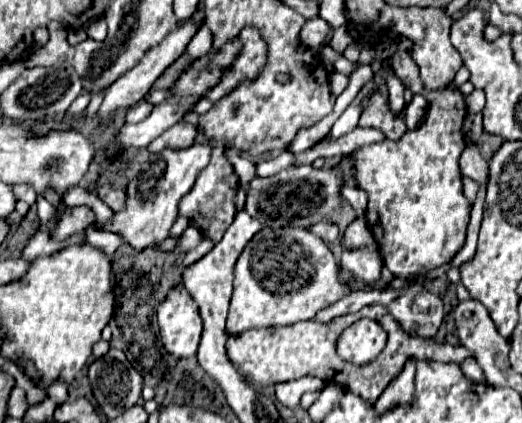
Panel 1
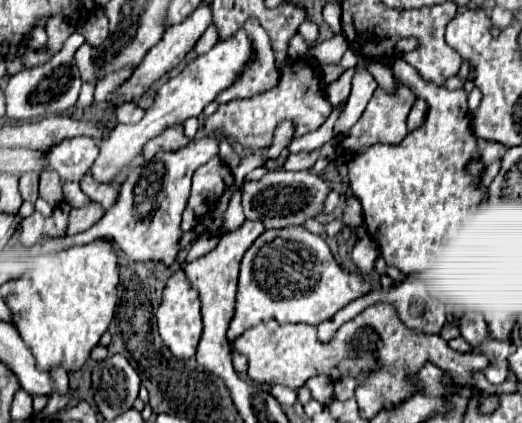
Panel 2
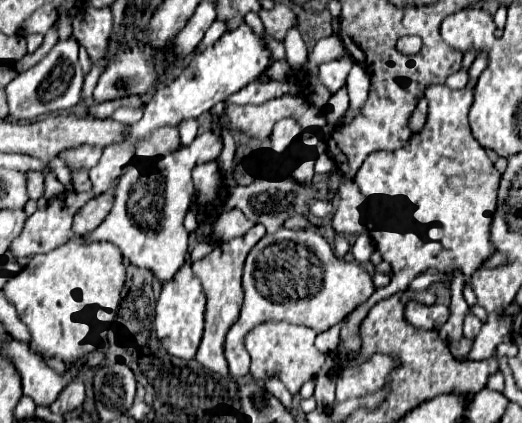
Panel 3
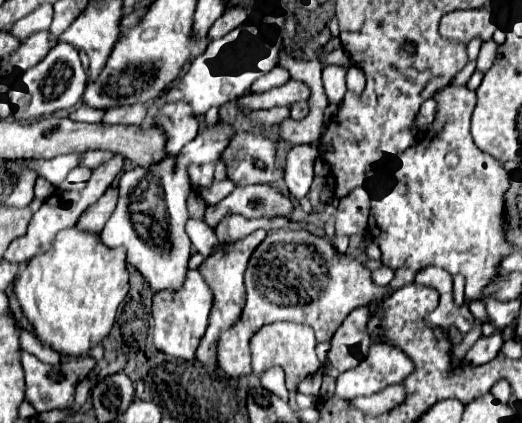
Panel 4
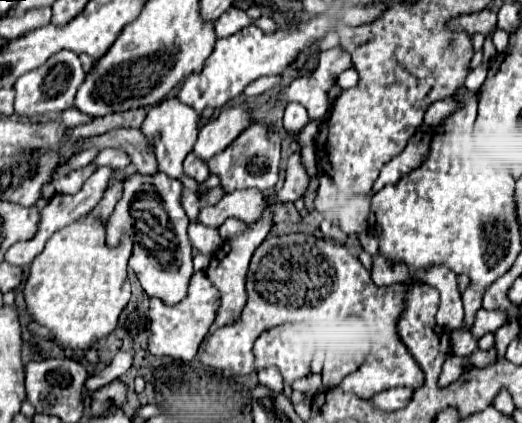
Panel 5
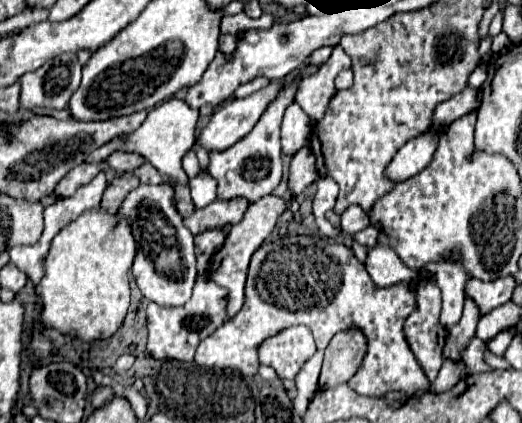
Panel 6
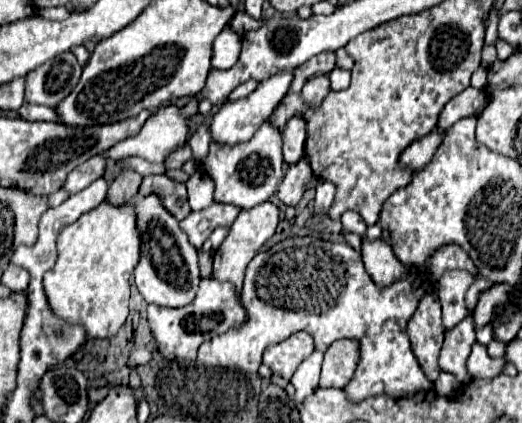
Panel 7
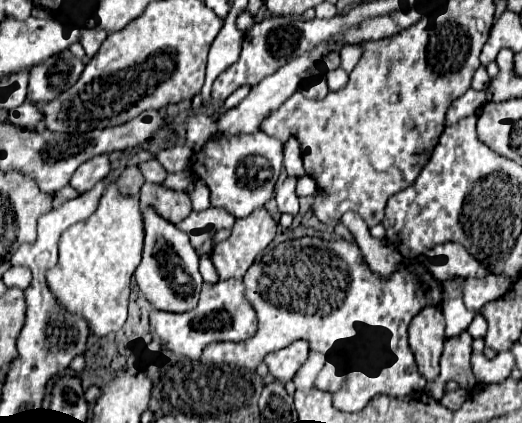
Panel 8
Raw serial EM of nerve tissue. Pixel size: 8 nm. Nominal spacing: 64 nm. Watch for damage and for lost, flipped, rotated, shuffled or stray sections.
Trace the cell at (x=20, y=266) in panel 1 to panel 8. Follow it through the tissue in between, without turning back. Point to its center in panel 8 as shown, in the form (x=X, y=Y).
(x=18, y=277)

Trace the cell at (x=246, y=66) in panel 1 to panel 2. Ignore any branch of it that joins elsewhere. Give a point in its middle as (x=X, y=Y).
(x=264, y=78)

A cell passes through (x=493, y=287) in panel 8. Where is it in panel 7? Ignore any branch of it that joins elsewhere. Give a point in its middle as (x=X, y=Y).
(x=480, y=285)

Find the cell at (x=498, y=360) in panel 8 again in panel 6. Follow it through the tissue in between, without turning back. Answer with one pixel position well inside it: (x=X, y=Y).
(x=475, y=362)

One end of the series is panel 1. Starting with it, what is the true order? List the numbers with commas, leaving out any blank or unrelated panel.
1, 2, 3, 4, 5, 6, 7, 8

